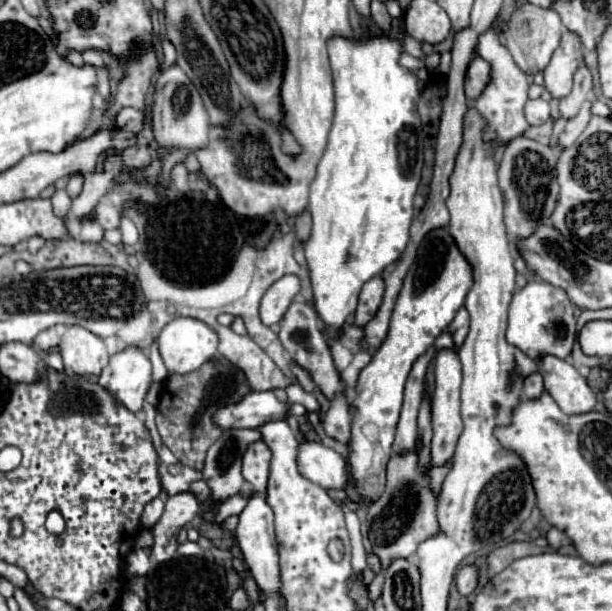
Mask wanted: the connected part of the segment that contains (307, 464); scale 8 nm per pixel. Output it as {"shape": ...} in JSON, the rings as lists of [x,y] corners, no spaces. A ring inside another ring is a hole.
{"shape":[[[303,441],[299,447],[299,473],[323,489],[345,489],[349,483],[347,461],[331,447]]]}

